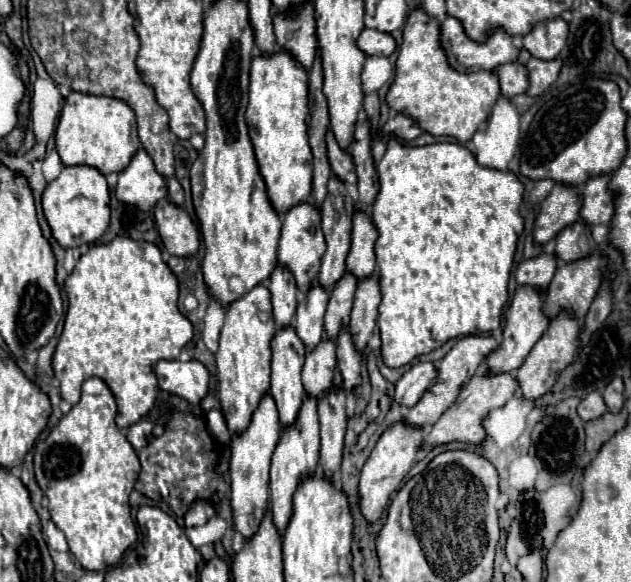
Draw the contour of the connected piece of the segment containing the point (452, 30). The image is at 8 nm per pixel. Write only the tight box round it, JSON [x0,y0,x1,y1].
[440,16,518,74]

